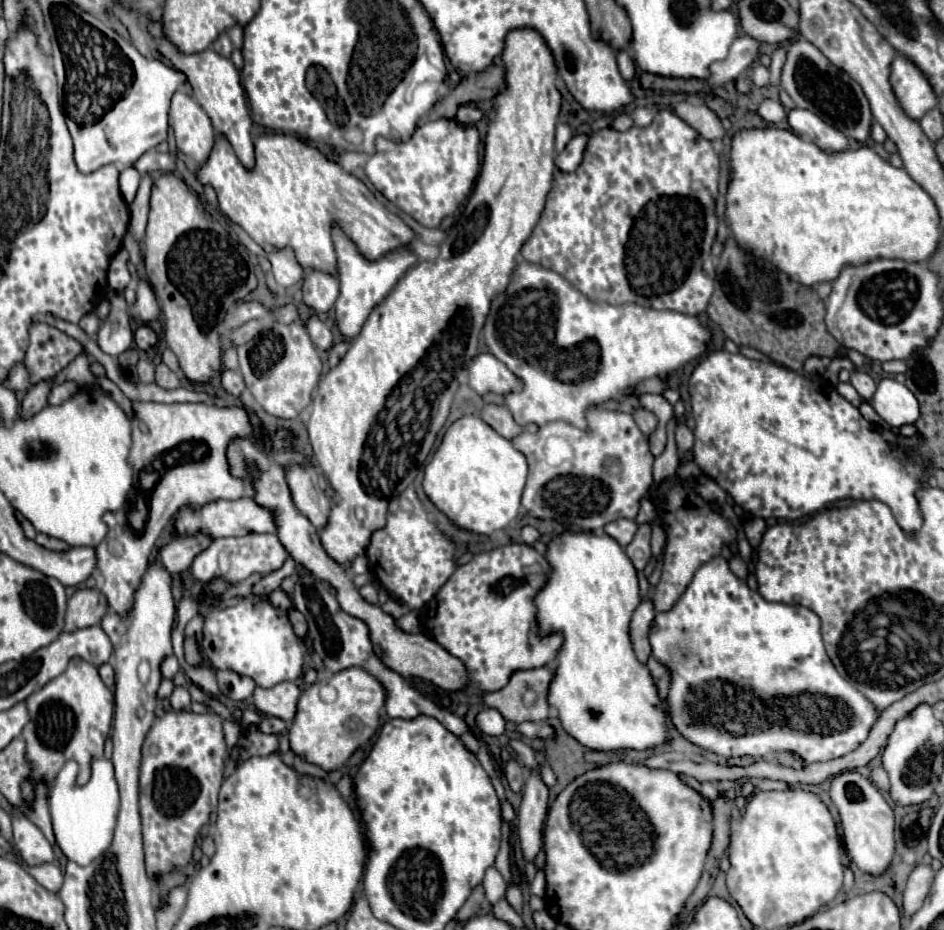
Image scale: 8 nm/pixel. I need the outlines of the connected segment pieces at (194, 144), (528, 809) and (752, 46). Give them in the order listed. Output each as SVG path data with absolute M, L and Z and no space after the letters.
M178 90L172 96L170 120L176 136L176 146L196 164L206 162L214 144L214 128L202 106L192 96Z
M530 770L530 778L526 780L526 786L522 790L522 804L518 812L518 836L526 860L534 860L542 846L542 826L546 820L546 812L548 812L548 786L542 782L538 770Z
M748 34L736 38L730 48L728 58L710 66L712 76L708 78L708 84L716 86L722 82L732 82L744 70L754 66L758 62L758 58L760 58L760 40L756 40Z

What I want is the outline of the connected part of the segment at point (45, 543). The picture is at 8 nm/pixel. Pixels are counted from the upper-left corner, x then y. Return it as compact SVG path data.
M38 534L34 542L40 544L42 548L46 548L46 550L68 550L68 544L66 544L66 542L56 540L56 538L50 538L50 536L46 536L46 534Z

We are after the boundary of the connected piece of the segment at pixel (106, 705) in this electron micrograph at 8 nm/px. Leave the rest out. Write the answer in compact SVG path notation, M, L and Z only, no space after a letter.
M72 658L68 668L38 692L32 692L26 704L30 722L22 730L22 738L26 740L26 756L32 764L34 778L52 786L64 762L76 760L80 764L78 784L86 784L90 778L90 762L104 752L104 740L110 734L114 714L114 694L100 680L98 668L82 658Z

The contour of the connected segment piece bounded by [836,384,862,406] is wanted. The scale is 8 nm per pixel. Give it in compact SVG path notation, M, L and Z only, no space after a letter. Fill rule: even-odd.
M838 384L838 388L836 388L846 400L850 400L854 406L860 406L862 404L862 398L858 396L858 392L850 386L850 384Z

